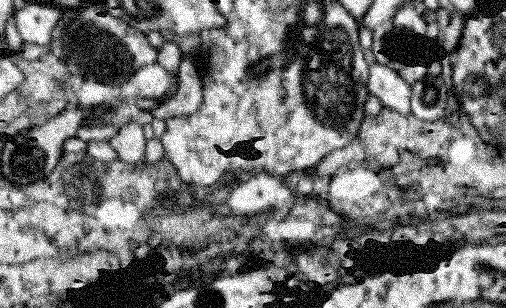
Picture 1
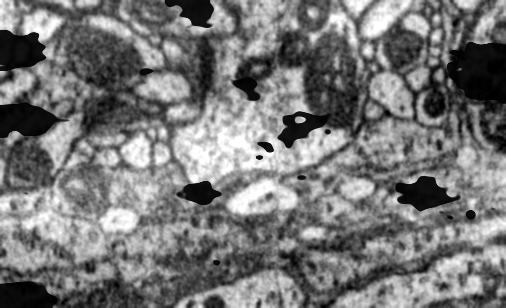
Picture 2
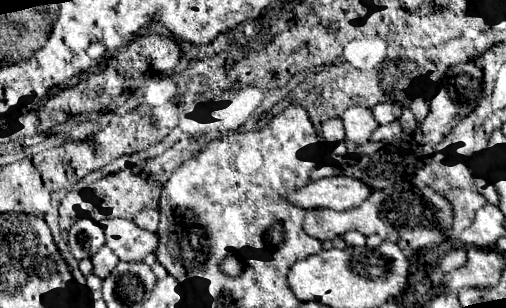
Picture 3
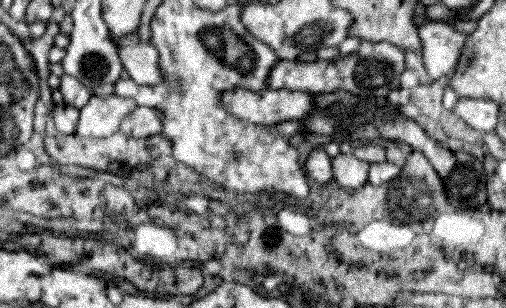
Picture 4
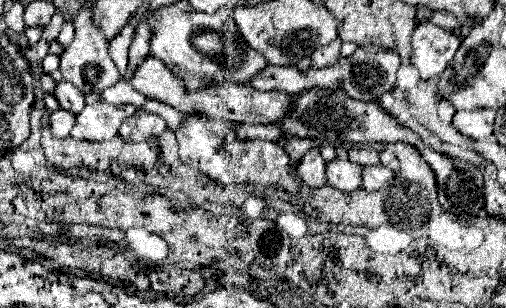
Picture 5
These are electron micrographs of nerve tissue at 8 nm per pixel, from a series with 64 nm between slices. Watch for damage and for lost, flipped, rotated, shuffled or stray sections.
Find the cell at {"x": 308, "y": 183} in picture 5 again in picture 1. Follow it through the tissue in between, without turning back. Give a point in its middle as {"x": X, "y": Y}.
{"x": 155, "y": 150}

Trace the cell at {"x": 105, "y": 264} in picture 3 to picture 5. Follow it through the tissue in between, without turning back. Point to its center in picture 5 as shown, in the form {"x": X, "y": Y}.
{"x": 69, "y": 100}

